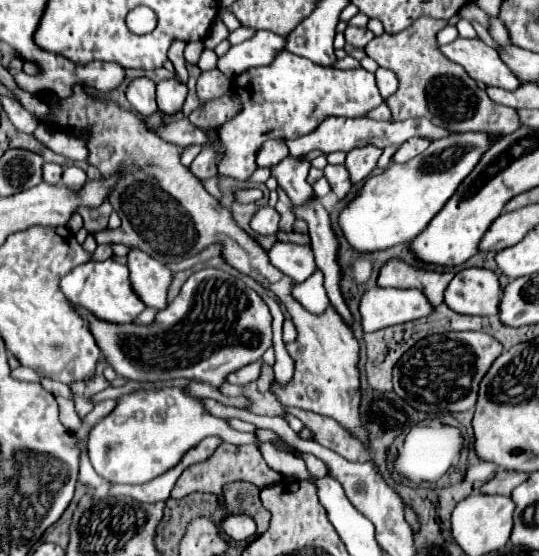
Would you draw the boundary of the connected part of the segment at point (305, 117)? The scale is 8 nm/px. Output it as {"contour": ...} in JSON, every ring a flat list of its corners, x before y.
{"contour":[[286,49,278,53,272,65,252,67,234,79,234,93,238,95,242,109,218,129,220,141,224,141,226,157,218,163,218,173,248,179,256,165,256,153,268,139,296,139,314,131,326,117,360,117,370,109,384,103,374,83,374,73,358,69,332,69,312,65,306,57,294,57]]}

